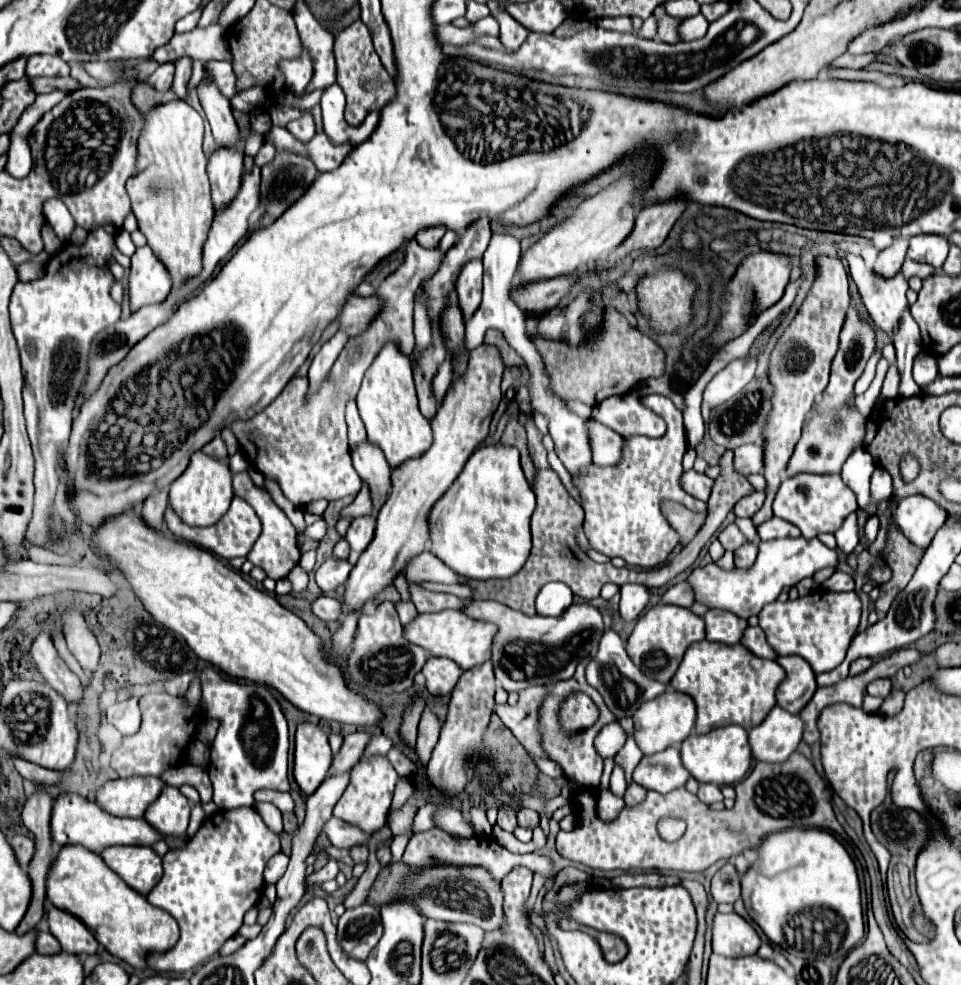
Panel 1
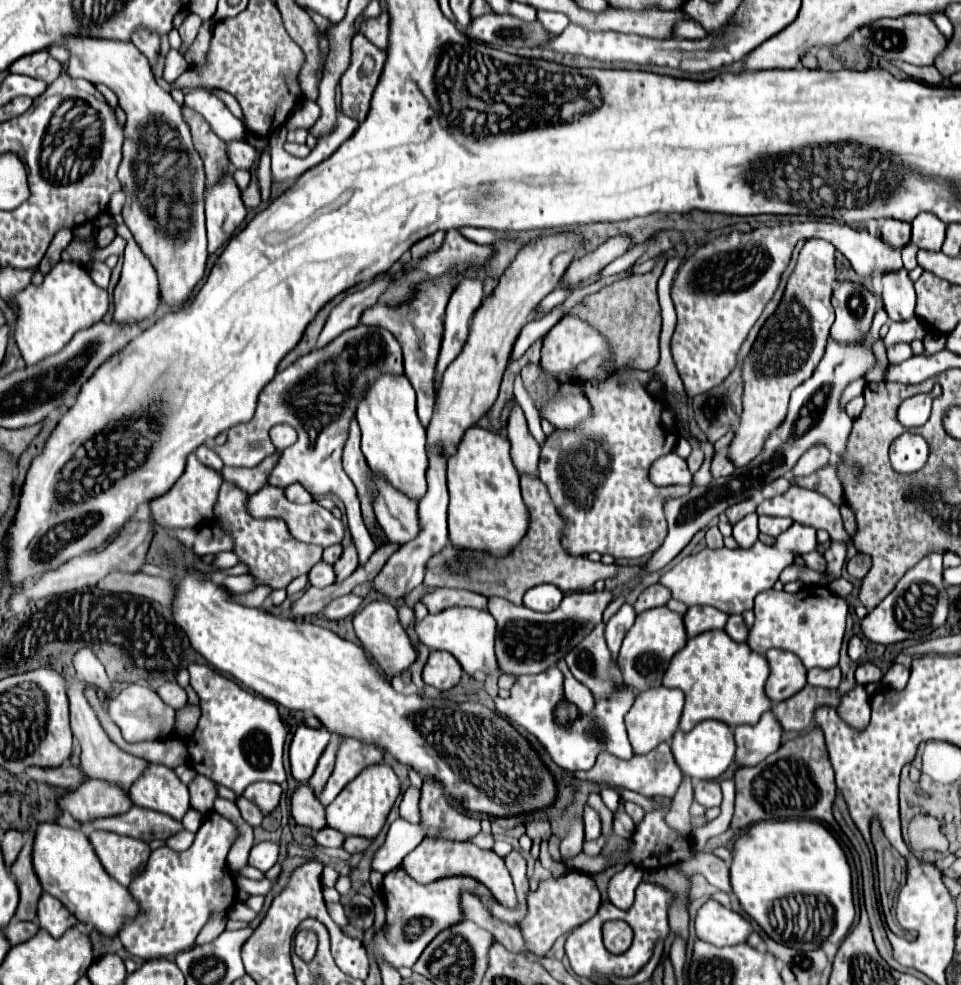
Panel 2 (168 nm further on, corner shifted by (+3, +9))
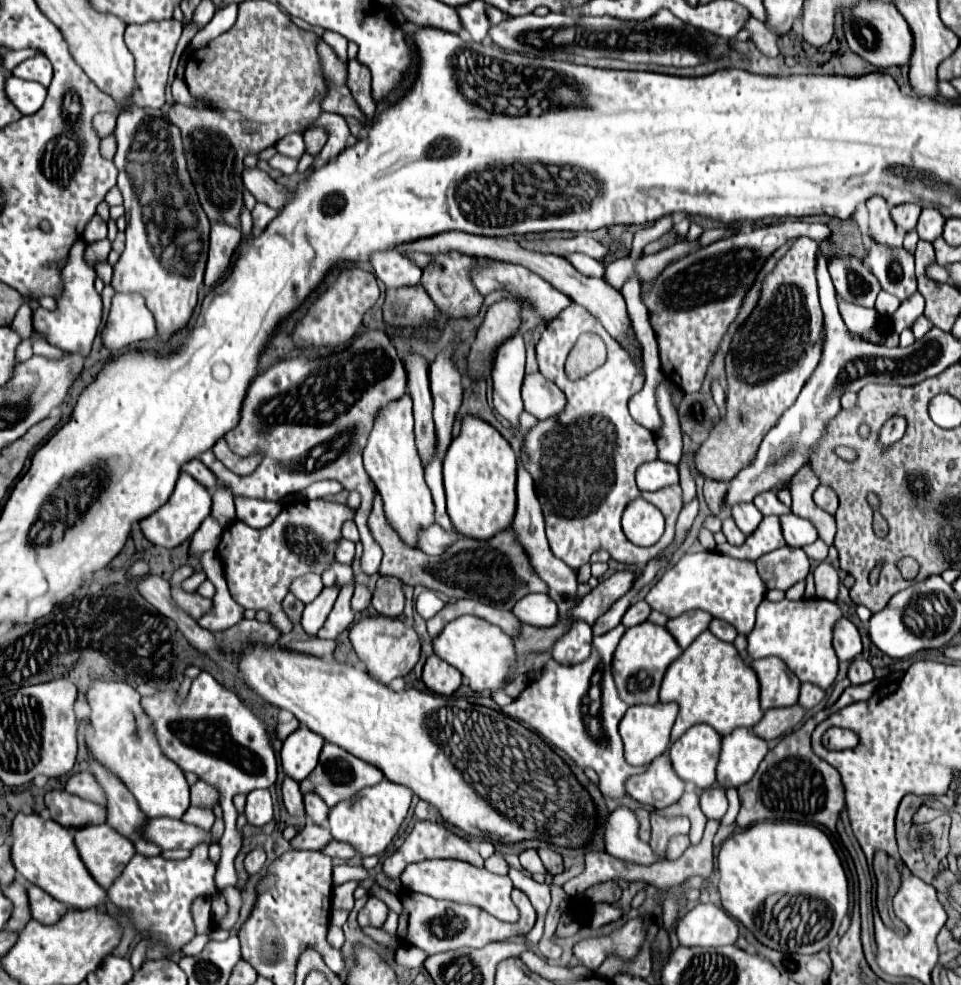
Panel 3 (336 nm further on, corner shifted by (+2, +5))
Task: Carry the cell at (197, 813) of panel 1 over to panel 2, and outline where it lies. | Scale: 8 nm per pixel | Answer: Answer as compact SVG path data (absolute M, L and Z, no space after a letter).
M196 775L190 783L188 783L188 789L190 789L190 805L200 811L202 815L206 815L208 811L212 811L212 805L214 805L214 799L218 797L218 785L204 777L204 775Z

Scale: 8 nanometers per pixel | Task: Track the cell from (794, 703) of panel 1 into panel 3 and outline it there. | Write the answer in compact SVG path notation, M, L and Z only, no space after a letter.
M763 657L757 661L751 661L759 685L761 685L761 707L789 707L799 701L799 687L801 681L791 675L789 667L777 657Z

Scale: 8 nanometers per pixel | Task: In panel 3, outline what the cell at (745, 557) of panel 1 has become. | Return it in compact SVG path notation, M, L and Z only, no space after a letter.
M741 503L733 507L733 519L737 523L737 527L749 537L761 523L763 515L759 513L759 509L753 503Z

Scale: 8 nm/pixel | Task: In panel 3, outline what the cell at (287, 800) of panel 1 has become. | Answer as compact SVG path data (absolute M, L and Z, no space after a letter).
M255 789L247 795L245 817L251 825L265 825L273 819L273 799L269 789Z

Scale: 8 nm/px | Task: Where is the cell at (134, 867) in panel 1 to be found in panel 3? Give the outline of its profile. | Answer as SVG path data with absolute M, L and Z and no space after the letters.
M107 823L77 829L75 845L93 879L105 889L113 885L129 859L133 859L133 853L137 853L133 841L113 831Z

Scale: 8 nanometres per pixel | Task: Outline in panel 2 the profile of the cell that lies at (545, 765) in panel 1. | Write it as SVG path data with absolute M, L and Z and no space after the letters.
M660 743L656 749L652 749L648 755L634 755L630 761L616 759L612 755L600 755L596 765L588 771L576 771L573 776L581 781L594 781L600 785L608 787L624 787L628 791L636 791L646 797L674 797L680 781L682 781L682 771L676 767L674 755L670 751L668 743Z

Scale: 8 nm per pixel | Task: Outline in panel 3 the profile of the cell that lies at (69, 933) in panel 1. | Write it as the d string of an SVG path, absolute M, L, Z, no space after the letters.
M29 885L29 905L31 905L31 915L33 919L41 921L43 925L55 925L65 913L67 913L67 907L53 899L51 895L45 895L45 891Z

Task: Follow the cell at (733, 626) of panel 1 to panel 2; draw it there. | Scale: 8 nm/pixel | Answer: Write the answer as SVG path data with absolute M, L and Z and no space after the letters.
M688 607L684 613L684 629L688 637L696 637L708 629L724 629L726 613L716 611L716 607Z

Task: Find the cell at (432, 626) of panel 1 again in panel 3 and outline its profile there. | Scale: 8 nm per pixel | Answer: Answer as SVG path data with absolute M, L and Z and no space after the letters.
M463 615L449 621L445 629L433 639L433 649L441 659L445 659L461 671L461 675L467 679L467 685L473 691L495 691L499 687L505 687L505 683L513 675L515 649L511 637L503 633L497 625L491 625L481 617Z

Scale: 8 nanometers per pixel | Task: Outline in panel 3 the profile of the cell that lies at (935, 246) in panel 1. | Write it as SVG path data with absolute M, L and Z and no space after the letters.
M923 209L921 217L919 217L919 223L917 223L919 239L933 243L935 239L941 237L943 225L945 225L945 219L937 209Z

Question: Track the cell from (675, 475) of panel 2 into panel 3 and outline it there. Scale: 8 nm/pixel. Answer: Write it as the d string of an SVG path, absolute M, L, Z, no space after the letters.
M649 461L637 469L637 487L641 491L657 491L679 483L677 465L665 461Z

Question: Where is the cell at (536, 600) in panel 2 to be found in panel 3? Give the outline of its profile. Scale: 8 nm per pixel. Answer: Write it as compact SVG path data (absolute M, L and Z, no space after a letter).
M543 593L525 595L525 599L519 599L515 605L513 613L519 621L535 627L551 627L557 623L557 603Z

